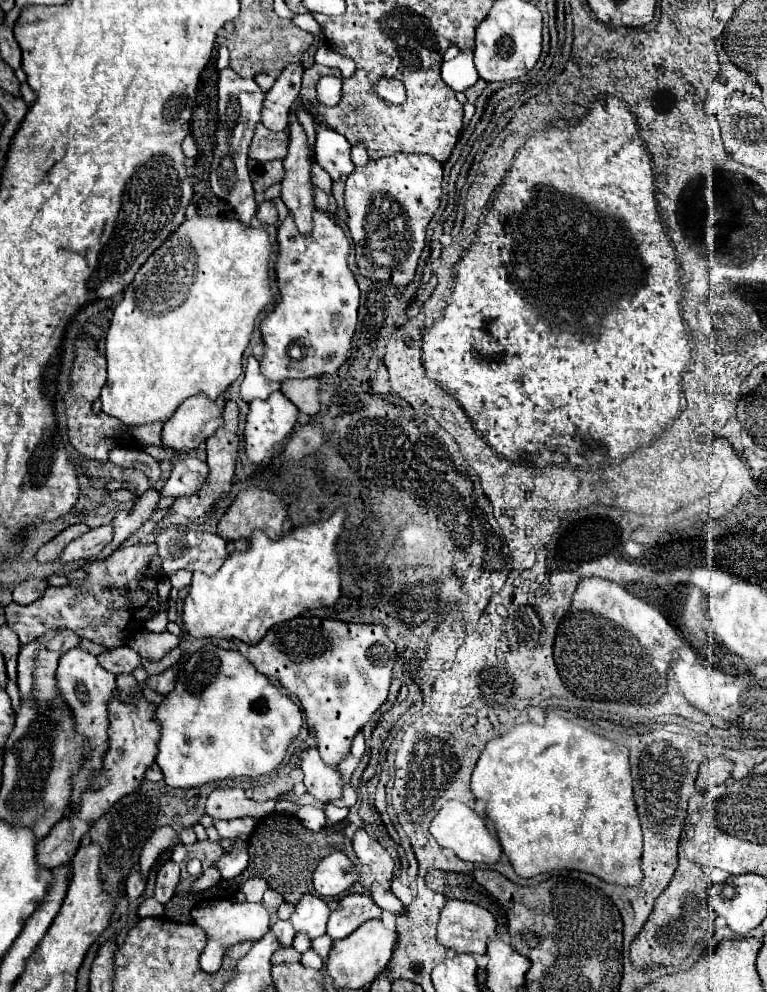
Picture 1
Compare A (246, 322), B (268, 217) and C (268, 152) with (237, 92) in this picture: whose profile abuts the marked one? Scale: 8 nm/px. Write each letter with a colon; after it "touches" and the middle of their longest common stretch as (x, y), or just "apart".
A: touches (241, 221)
B: touches (256, 210)
C: touches (251, 140)

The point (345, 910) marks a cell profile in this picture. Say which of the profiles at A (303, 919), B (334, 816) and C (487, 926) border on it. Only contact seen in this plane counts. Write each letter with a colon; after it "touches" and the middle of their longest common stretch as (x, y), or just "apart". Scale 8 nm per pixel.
A: touches (326, 922)
B: apart
C: apart

